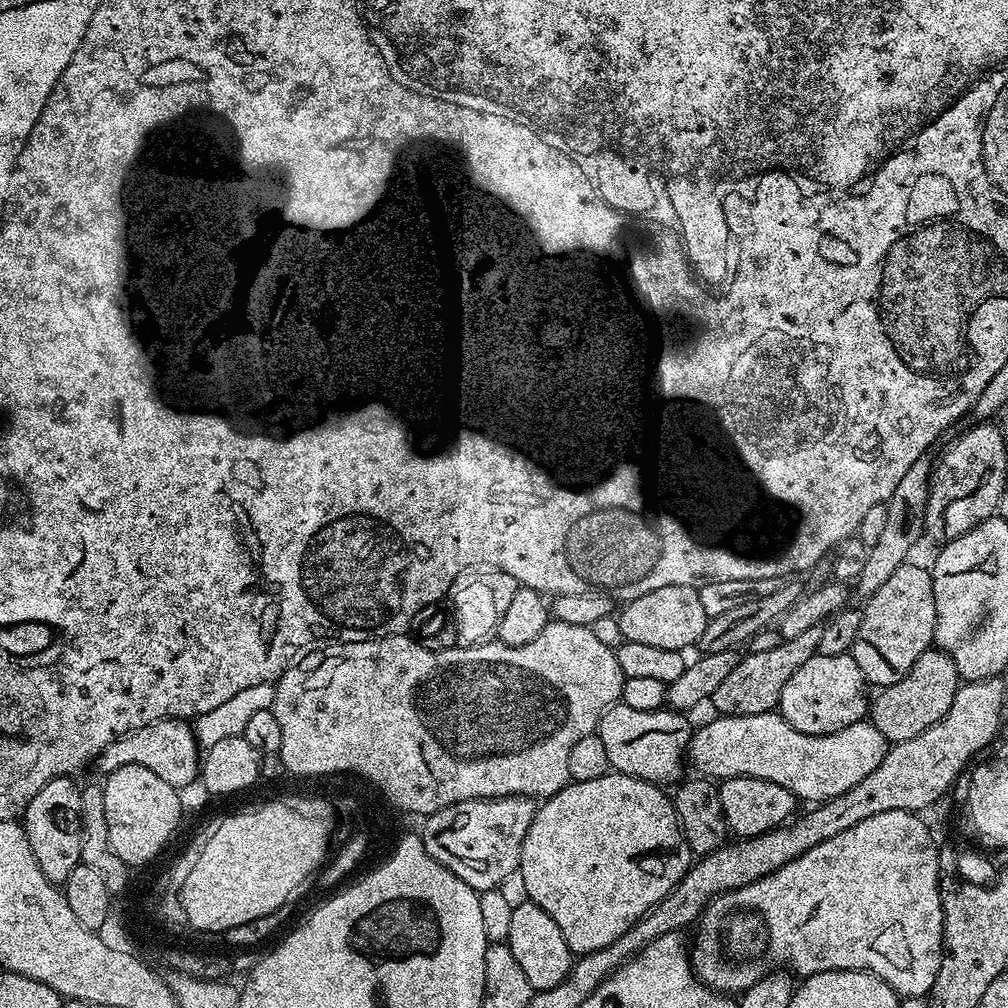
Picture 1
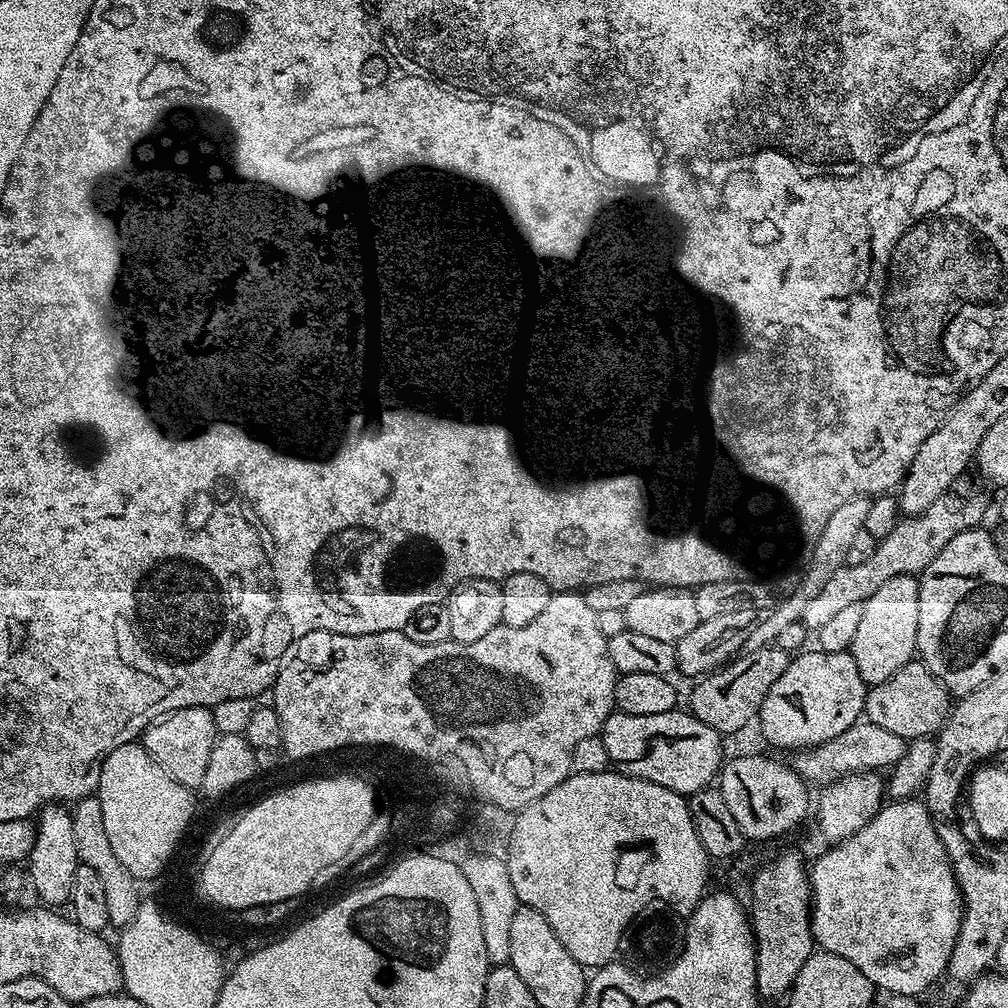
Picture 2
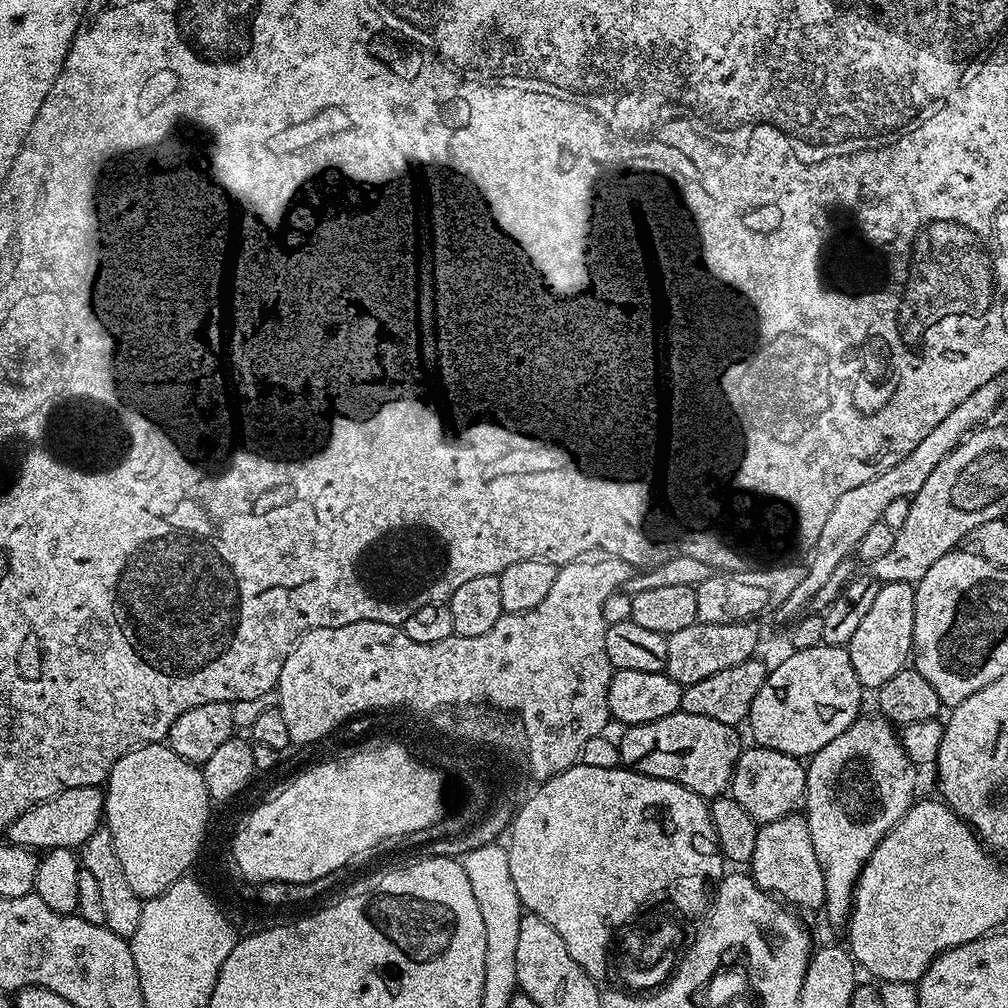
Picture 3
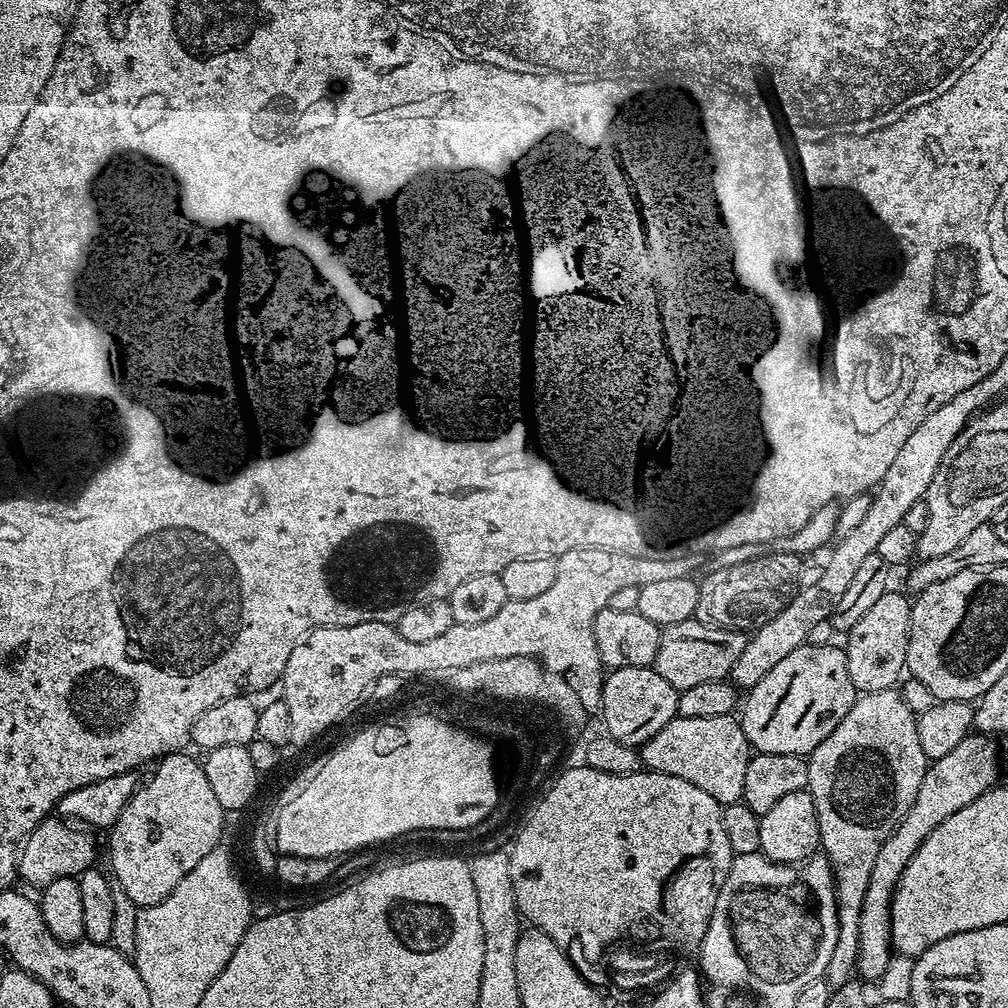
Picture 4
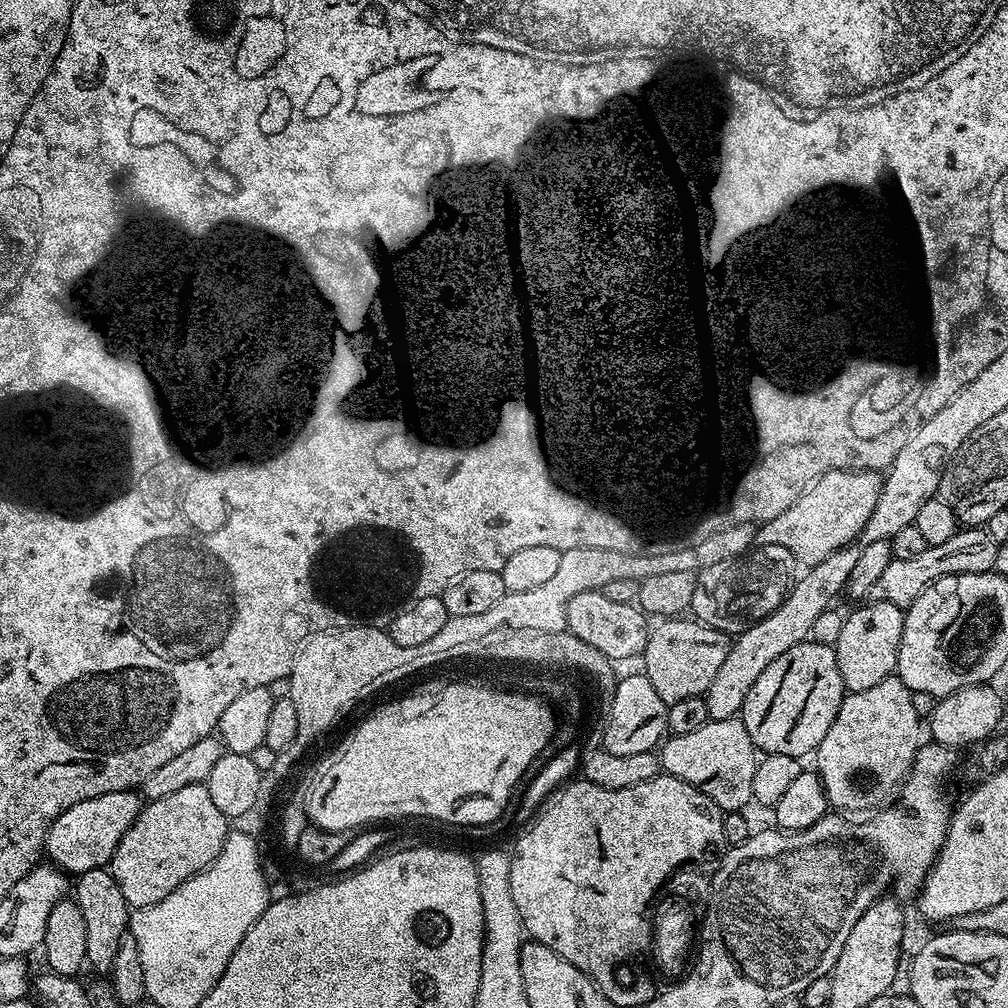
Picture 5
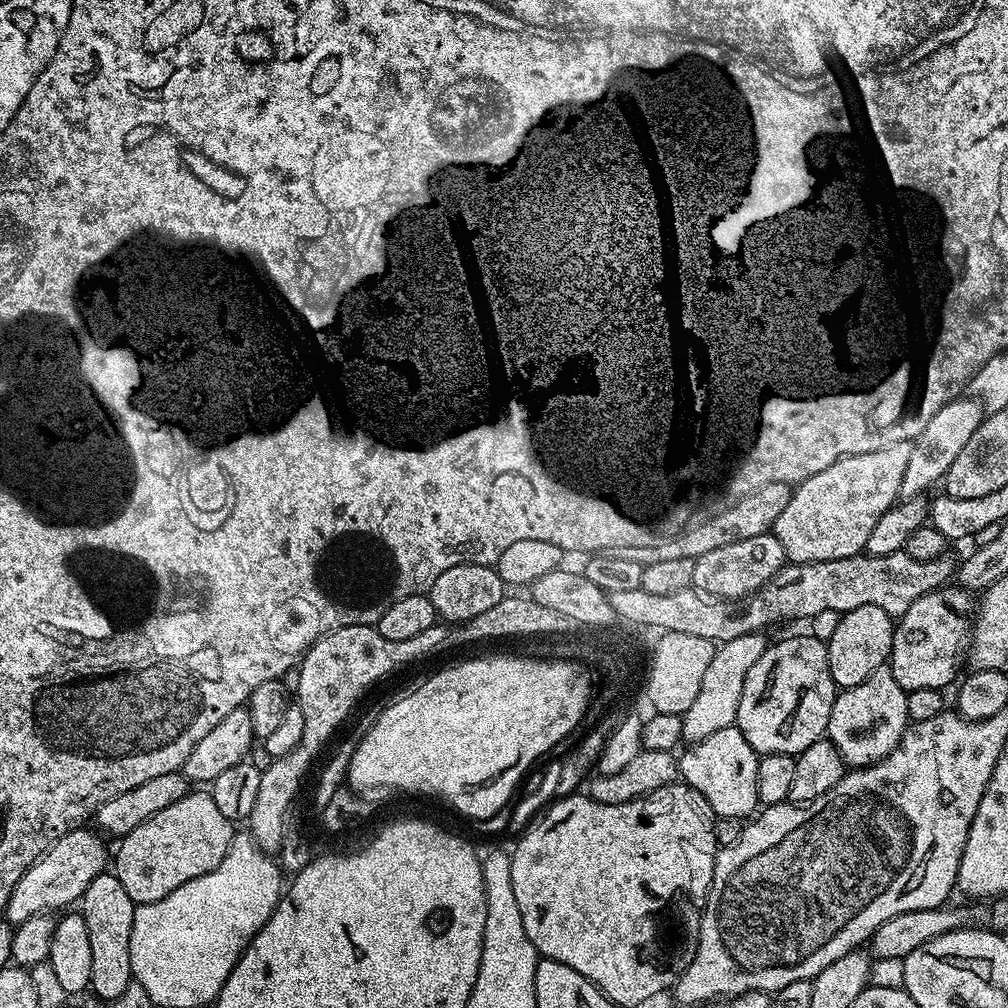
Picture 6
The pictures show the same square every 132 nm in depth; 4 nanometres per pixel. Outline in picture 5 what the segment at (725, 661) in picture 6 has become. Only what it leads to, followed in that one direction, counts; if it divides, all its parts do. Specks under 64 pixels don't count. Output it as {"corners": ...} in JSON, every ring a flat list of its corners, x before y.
{"corners":[[849,546,840,548,830,558,822,562,811,565,808,572,799,577,793,583,791,592,778,610,774,610,766,618,762,618,756,624,750,624,743,632,739,633,732,640,730,654,726,654,726,662,718,669,718,675,714,677,714,682,710,682,707,692,703,698,706,702,709,720,725,720,731,716,739,717,744,711,746,694,754,682,762,675,762,670,778,658,778,654,786,654,790,646,798,646,810,637,810,626,814,626,814,621,818,619,818,614,822,610,833,607,836,595,845,591,850,570,858,563,860,548]]}

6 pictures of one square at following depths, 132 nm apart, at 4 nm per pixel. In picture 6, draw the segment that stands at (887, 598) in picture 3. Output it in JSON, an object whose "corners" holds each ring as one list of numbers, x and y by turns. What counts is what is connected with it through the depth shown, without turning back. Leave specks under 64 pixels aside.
{"corners":[[858,606,858,610,843,613,834,634,830,634,826,641,830,674,837,689,856,687,859,683,865,682,874,670,883,669,892,655,895,633,896,624,893,617,888,616,886,610,878,606]]}

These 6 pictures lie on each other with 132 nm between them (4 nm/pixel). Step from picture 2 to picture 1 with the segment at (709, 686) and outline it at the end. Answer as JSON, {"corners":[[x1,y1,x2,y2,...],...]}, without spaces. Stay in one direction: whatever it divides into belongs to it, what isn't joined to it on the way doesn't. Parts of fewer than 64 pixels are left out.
{"corners":[[815,624,810,630,798,634,798,638,784,640,782,646,774,646,774,650,761,652,749,651,740,659,734,671,714,690,710,701,719,715,722,716,749,716,750,714,766,714,777,711,782,698,782,686,790,682,790,674,798,670,804,663,820,651,823,627]]}

